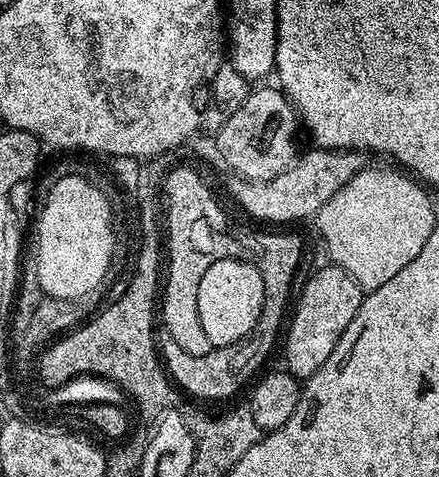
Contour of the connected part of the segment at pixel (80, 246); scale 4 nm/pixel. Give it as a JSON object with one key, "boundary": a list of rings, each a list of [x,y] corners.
{"boundary":[[[63,175],[51,187],[39,220],[35,223],[35,279],[44,296],[53,299],[81,299],[90,291],[104,286],[107,270],[112,269],[111,254],[117,251],[115,230],[112,227],[111,205],[106,194],[102,195],[93,184],[79,175]]]}

